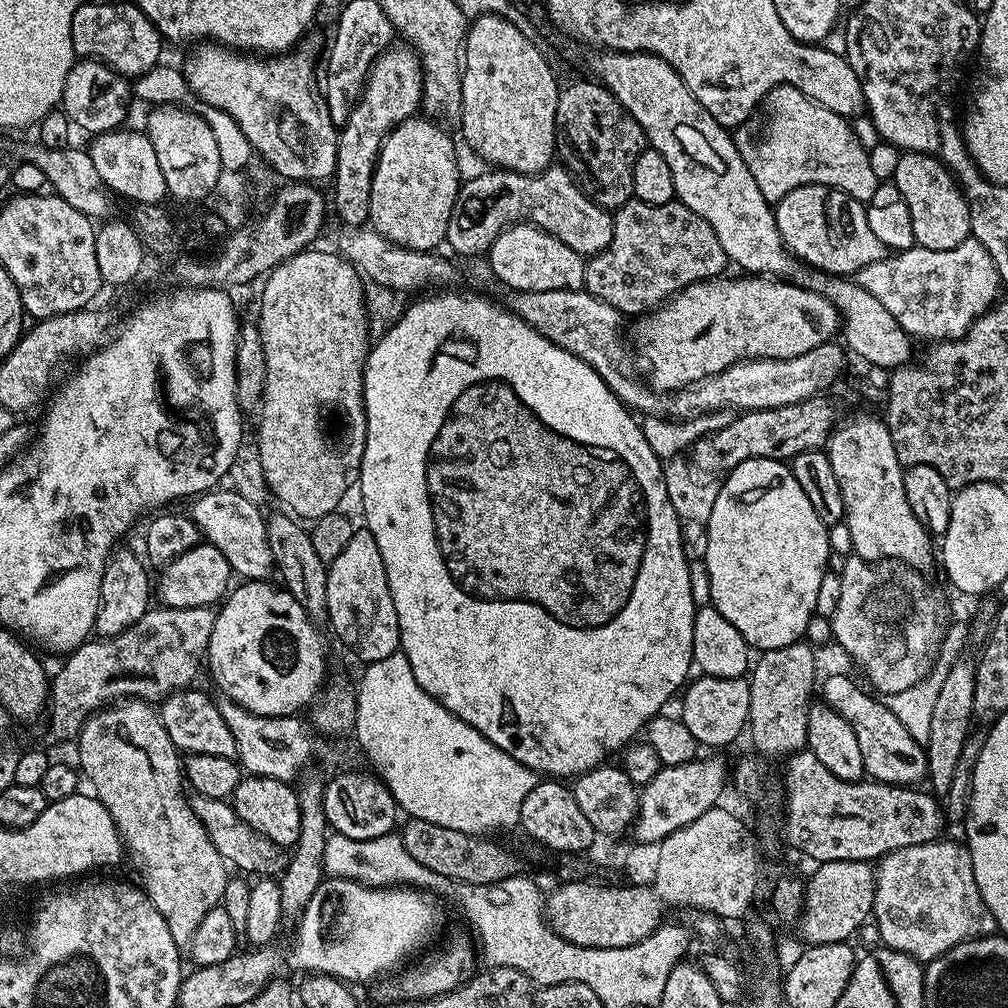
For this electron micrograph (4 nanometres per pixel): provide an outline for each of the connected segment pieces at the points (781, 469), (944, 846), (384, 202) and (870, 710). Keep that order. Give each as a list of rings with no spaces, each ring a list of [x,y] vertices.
[[[758,458],[742,462],[723,477],[724,485],[717,487],[715,492],[717,497],[714,499],[714,506],[710,513],[710,518],[706,523],[708,530],[708,541],[704,544],[704,568],[708,571],[708,596],[710,604],[722,614],[742,634],[742,638],[756,650],[769,652],[782,646],[790,646],[797,643],[805,635],[807,622],[817,614],[816,603],[820,600],[820,587],[824,584],[824,571],[828,568],[828,529],[829,525],[818,518],[818,513],[814,511],[814,505],[810,503],[810,498],[806,498],[802,486],[798,486],[798,478],[794,478],[791,467],[783,460],[767,460]]]
[[[941,838],[935,842],[908,842],[898,850],[887,852],[875,865],[875,883],[871,919],[876,919],[880,931],[879,943],[915,960],[927,962],[946,954],[955,944],[979,936],[991,936],[997,931],[994,914],[986,906],[974,878],[972,855],[963,843]]]
[[[420,114],[403,120],[382,142],[370,186],[368,224],[390,242],[419,252],[439,249],[439,244],[447,241],[450,214],[462,183],[460,164],[456,161],[456,144],[439,127],[443,128],[435,119]]]
[[[828,676],[825,680],[823,677],[822,688],[823,684],[823,703],[829,704],[835,712],[842,714],[842,718],[846,718],[846,722],[850,722],[850,730],[854,730],[858,746],[862,749],[865,773],[873,781],[916,786],[919,785],[919,780],[925,779],[928,771],[925,749],[914,742],[914,738],[910,738],[906,726],[898,722],[898,718],[883,699],[877,698],[871,691],[863,692],[848,676]]]

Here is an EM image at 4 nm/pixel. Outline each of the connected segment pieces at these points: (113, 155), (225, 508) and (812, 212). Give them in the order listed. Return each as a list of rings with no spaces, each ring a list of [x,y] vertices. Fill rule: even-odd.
[[[143,131],[97,132],[91,137],[92,145],[87,145],[87,152],[97,168],[102,182],[117,197],[125,196],[133,200],[133,205],[160,204],[168,196],[166,178],[162,178],[162,166],[158,166],[158,154],[154,154],[154,146]]]
[[[217,486],[200,493],[191,501],[190,515],[192,521],[200,527],[201,537],[221,552],[226,562],[230,562],[237,577],[249,580],[268,580],[273,575],[274,563],[270,543],[267,541],[265,513],[261,507],[233,491],[231,487]]]
[[[825,184],[798,186],[794,190],[790,190],[790,194],[786,194],[786,198],[777,202],[774,211],[780,241],[797,260],[813,270],[848,278],[873,262],[887,259],[888,249],[875,237],[874,230],[869,228],[869,218],[865,205],[859,200],[850,198],[850,194],[846,194],[834,186],[826,186]]]

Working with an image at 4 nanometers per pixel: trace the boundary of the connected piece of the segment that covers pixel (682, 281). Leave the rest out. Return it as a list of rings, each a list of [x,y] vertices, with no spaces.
[[[673,198],[668,204],[647,204],[638,199],[630,199],[615,209],[612,217],[614,234],[597,256],[587,257],[584,266],[583,291],[614,306],[625,317],[639,318],[645,312],[660,307],[666,300],[672,299],[676,293],[686,286],[696,284],[700,280],[711,280],[719,277],[730,261],[726,250],[722,250],[722,242],[718,242],[718,234],[710,230],[710,222],[698,218],[694,210],[690,210],[679,200]]]

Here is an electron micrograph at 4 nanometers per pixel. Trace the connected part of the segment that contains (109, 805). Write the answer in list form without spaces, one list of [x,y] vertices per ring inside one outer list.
[[[127,700],[119,701],[99,712],[93,712],[91,716],[85,720],[84,725],[80,727],[78,737],[80,743],[80,764],[79,771],[82,773],[83,779],[92,783],[91,791],[96,799],[102,802],[102,806],[106,806],[106,810],[110,814],[110,818],[114,818],[114,826],[120,835],[120,842],[124,845],[127,855],[132,855],[132,860],[136,863],[136,868],[140,871],[139,883],[147,892],[150,902],[154,902],[154,906],[158,906],[158,914],[162,914],[162,918],[166,918],[166,926],[170,926],[170,938],[174,938],[174,942],[181,946],[186,946],[194,938],[194,930],[198,930],[198,926],[202,922],[202,918],[206,918],[206,914],[210,914],[212,908],[217,907],[224,899],[224,891],[230,879],[229,865],[224,860],[222,854],[214,848],[213,842],[210,840],[209,834],[203,828],[202,822],[195,816],[189,797],[184,797],[186,793],[186,777],[182,771],[182,756],[174,746],[174,742],[170,742],[170,734],[166,734],[166,726],[162,726],[159,711],[147,700]]]

